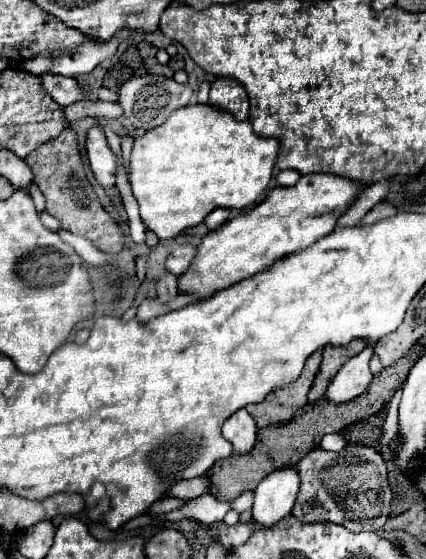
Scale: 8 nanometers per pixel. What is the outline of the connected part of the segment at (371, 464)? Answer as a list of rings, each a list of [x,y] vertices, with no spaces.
[[[346,445],[338,453],[328,453],[324,449],[312,449],[296,465],[302,485],[292,509],[292,515],[302,523],[330,521],[344,525],[346,529],[360,531],[378,531],[388,515],[392,493],[386,477],[386,461],[382,455],[366,445]]]

